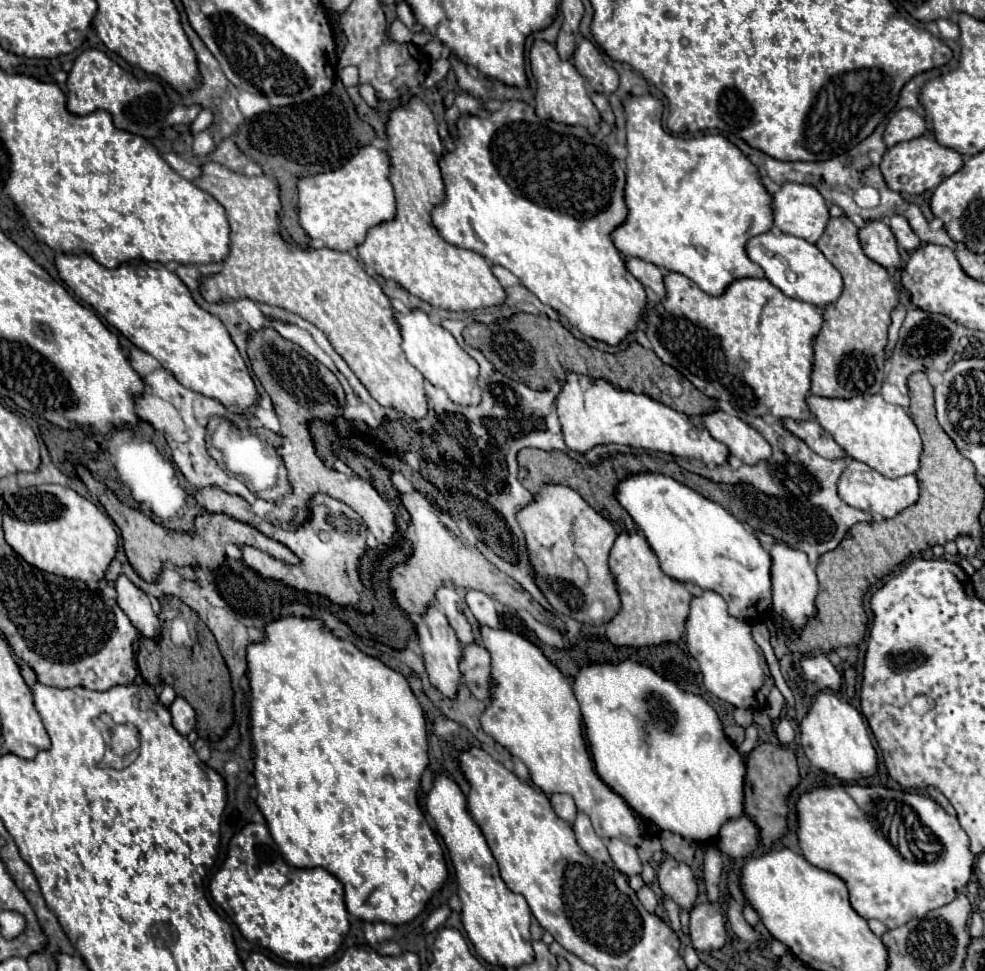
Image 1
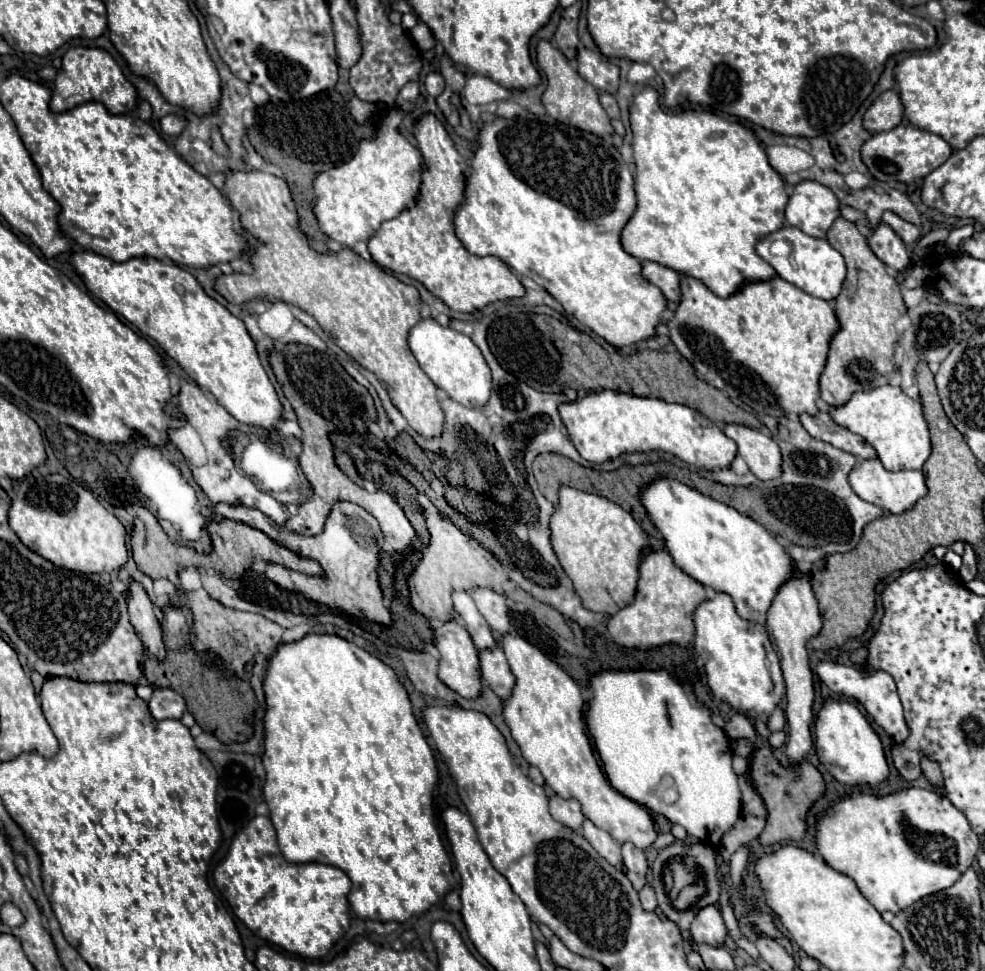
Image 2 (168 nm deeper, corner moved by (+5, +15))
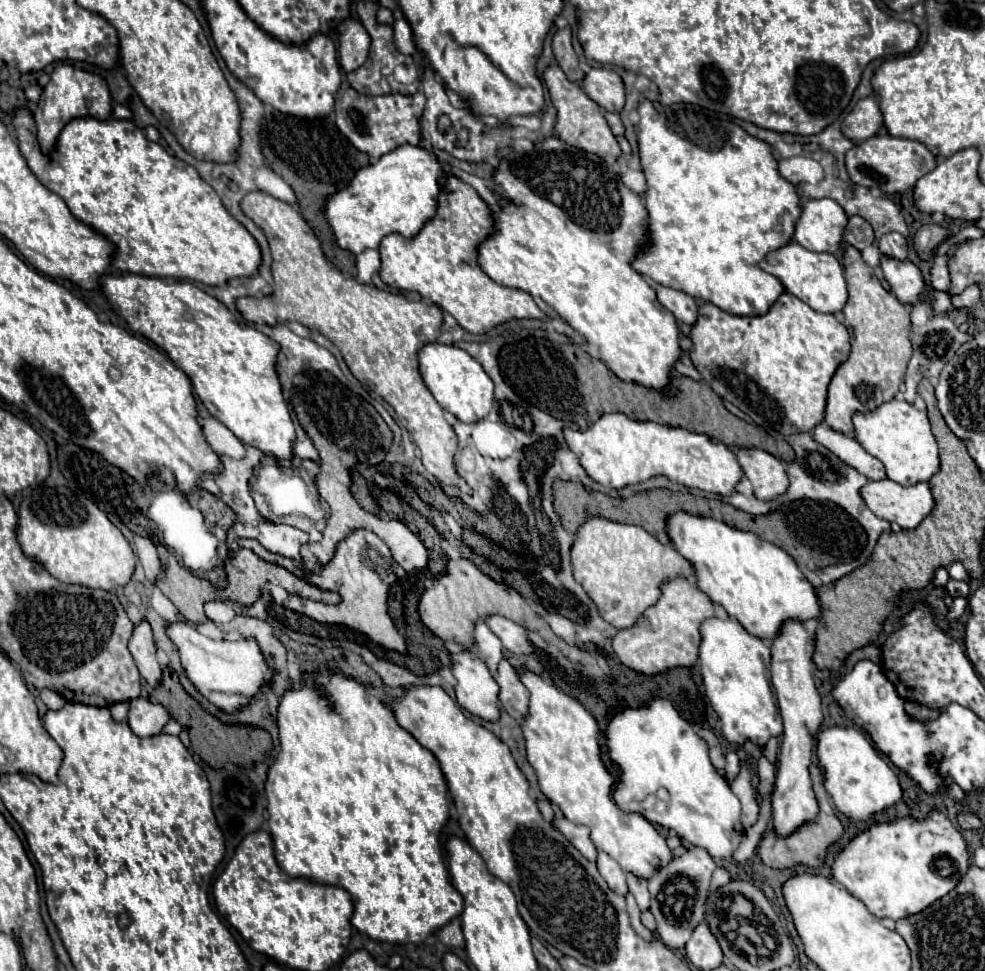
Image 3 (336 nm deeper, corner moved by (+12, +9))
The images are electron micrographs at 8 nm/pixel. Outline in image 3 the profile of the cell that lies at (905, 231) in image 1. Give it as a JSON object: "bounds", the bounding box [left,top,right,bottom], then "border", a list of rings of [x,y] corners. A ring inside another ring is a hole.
{"bounds":[878,232,908,260],"border":[[[890,232],[890,234],[882,236],[882,240],[878,242],[878,248],[880,248],[882,256],[890,256],[896,260],[906,260],[906,256],[908,256],[908,242],[898,232]]]}

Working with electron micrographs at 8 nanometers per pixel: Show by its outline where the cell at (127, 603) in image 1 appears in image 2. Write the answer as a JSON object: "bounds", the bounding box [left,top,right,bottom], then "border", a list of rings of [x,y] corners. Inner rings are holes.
{"bounds":[127,578,165,660],"border":[[[133,578],[129,580],[127,608],[129,608],[131,624],[133,624],[135,632],[139,634],[141,642],[145,644],[147,652],[161,660],[165,656],[165,646],[163,646],[163,638],[161,638],[159,620],[153,612],[153,604],[151,604],[145,588]]]}

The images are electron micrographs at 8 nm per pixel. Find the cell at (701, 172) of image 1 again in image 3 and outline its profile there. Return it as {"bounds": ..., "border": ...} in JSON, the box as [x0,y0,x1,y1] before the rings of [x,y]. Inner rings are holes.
{"bounds":[632,100,802,314],"border":[[[644,100],[638,112],[640,160],[648,180],[644,202],[650,214],[650,242],[632,262],[634,270],[656,284],[686,292],[702,302],[712,302],[728,314],[766,314],[784,292],[784,286],[758,264],[768,252],[778,250],[792,240],[792,230],[802,210],[796,186],[778,172],[778,160],[772,154],[772,146],[750,136],[732,120],[710,120],[710,128],[704,126],[700,132],[700,128],[688,128],[686,124],[672,128],[668,116],[658,112],[650,100]]]}

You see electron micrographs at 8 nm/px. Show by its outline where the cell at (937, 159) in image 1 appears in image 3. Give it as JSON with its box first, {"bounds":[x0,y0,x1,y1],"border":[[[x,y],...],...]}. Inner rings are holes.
{"bounds":[846,134,936,194],"border":[[[878,134],[872,136],[854,148],[846,152],[846,168],[852,178],[852,182],[866,186],[866,188],[878,188],[884,194],[896,194],[912,188],[918,178],[932,172],[936,168],[936,158],[928,152],[928,148],[916,140],[904,140],[894,138],[890,134]]]}

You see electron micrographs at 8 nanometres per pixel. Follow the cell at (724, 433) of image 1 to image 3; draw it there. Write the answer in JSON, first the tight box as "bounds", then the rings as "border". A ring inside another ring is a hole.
{"bounds":[734,448,788,502],"border":[[[734,448],[734,454],[744,470],[744,476],[752,482],[754,496],[758,500],[770,502],[788,490],[788,474],[780,458],[758,448]]]}

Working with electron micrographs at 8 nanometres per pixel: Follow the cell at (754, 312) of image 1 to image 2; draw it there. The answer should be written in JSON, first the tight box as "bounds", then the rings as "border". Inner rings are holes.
{"bounds":[665,276,839,414],"border":[[[681,276],[681,300],[675,308],[675,320],[665,322],[669,338],[683,358],[695,368],[695,376],[723,390],[733,400],[741,400],[759,414],[815,414],[819,398],[819,374],[825,366],[829,340],[837,332],[839,322],[833,306],[819,300],[787,280],[775,276],[771,280],[745,282],[727,298],[715,296],[701,280]]]}

